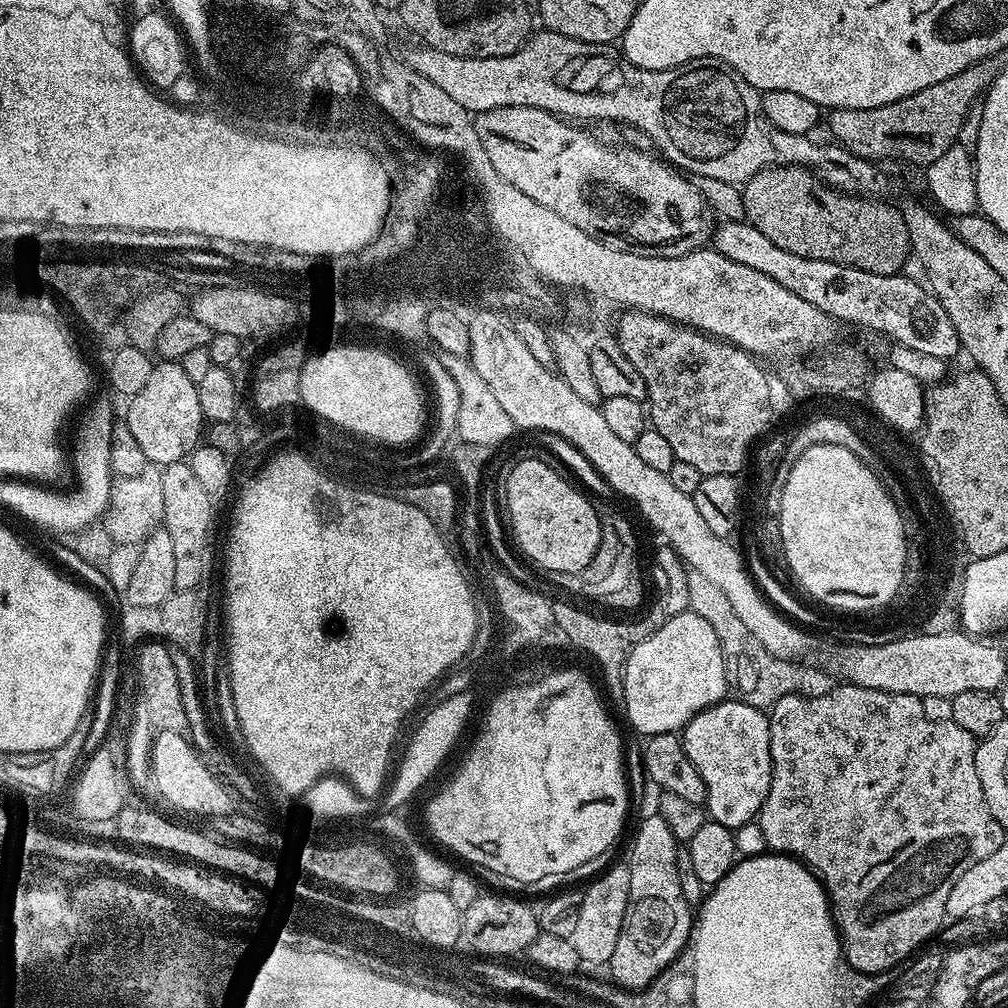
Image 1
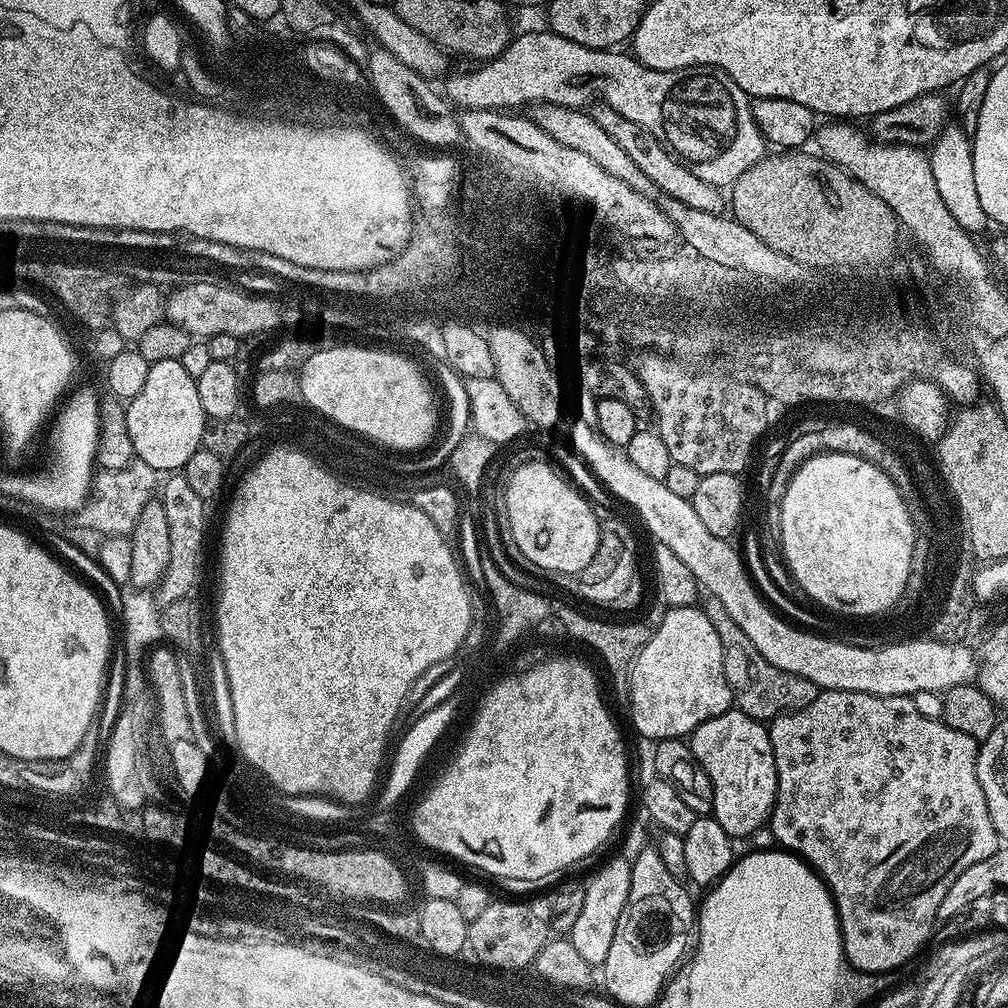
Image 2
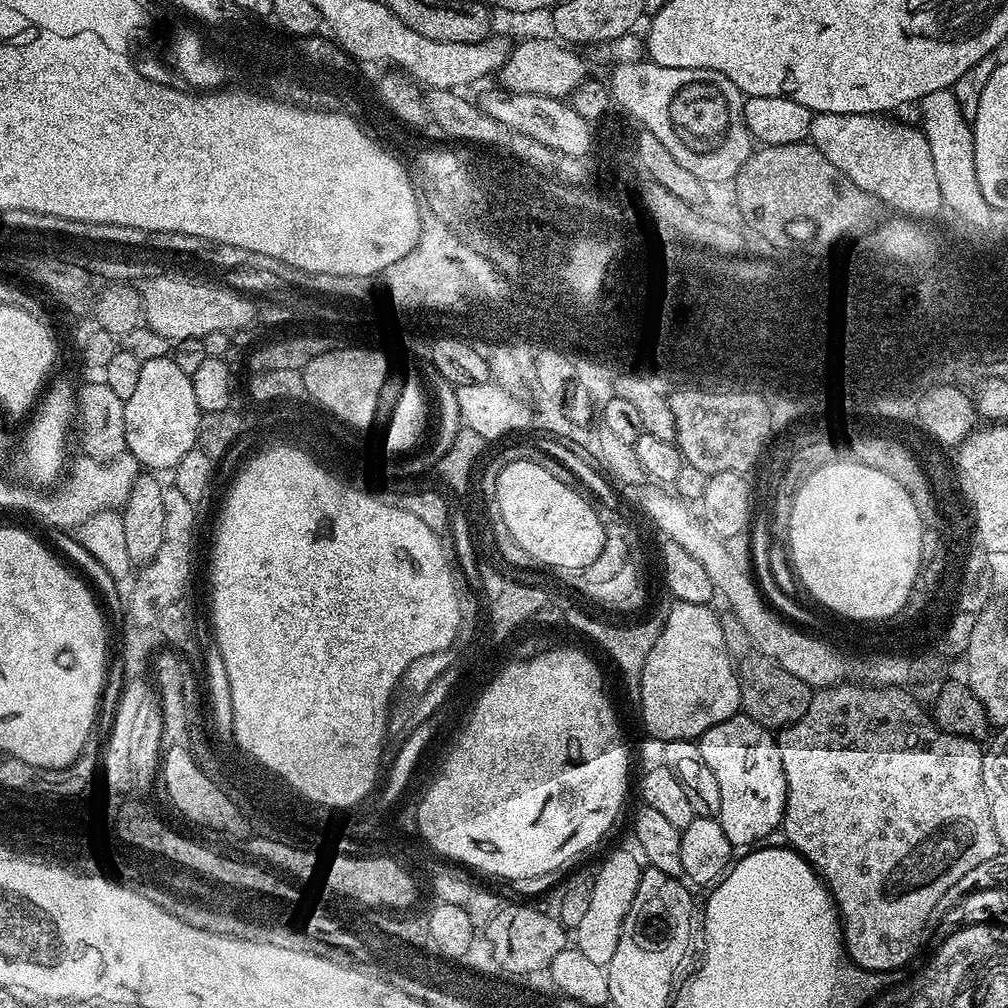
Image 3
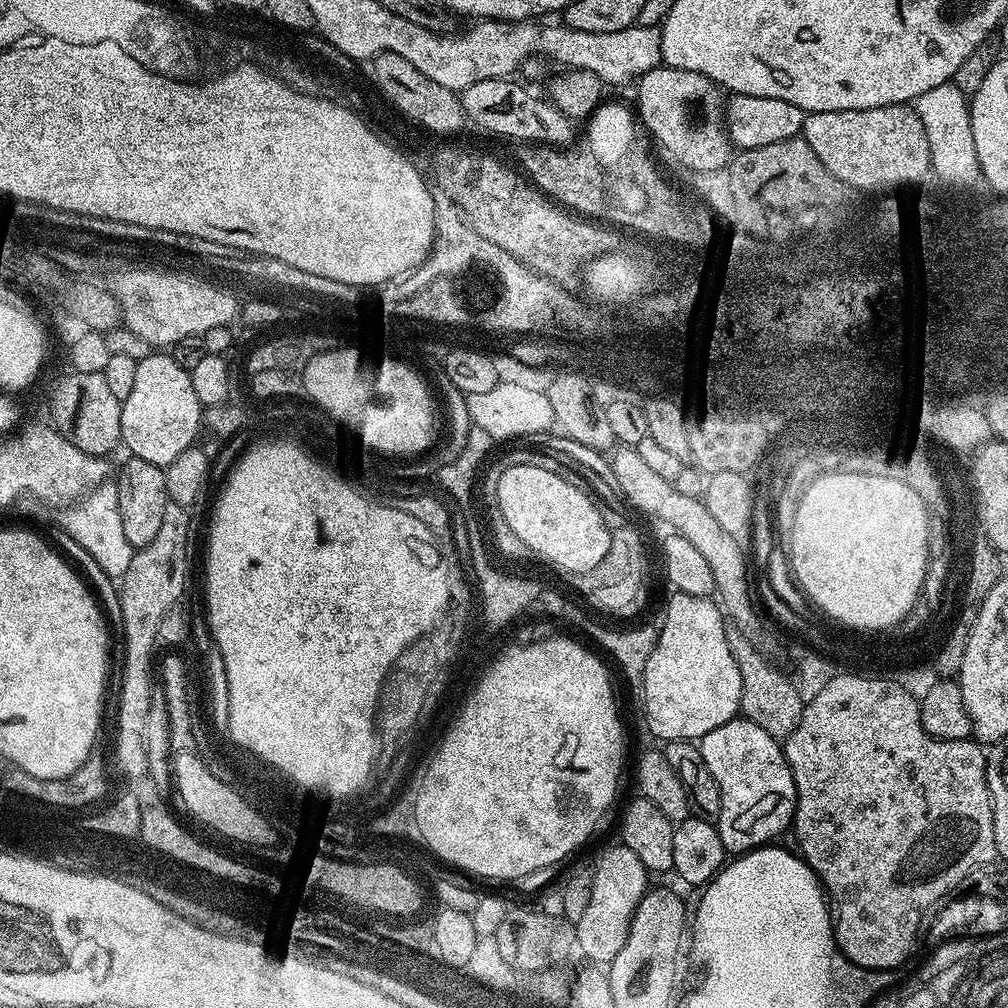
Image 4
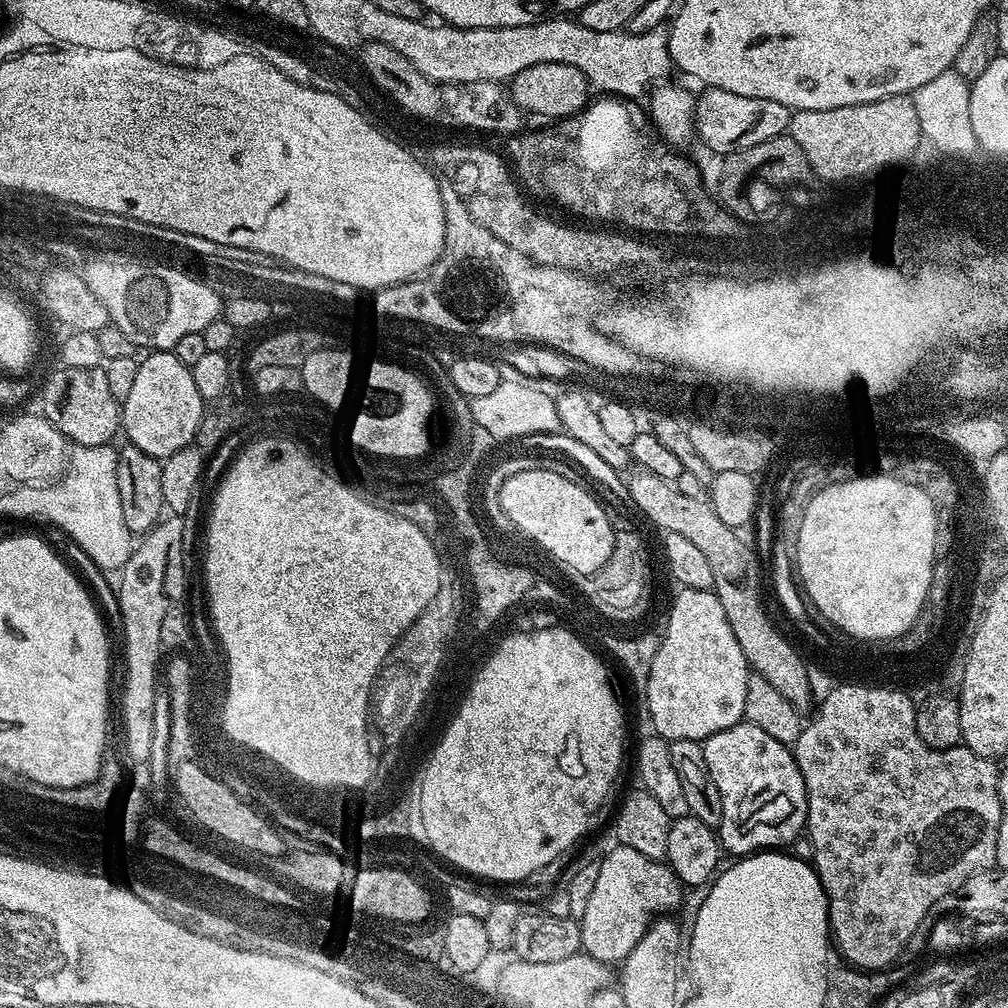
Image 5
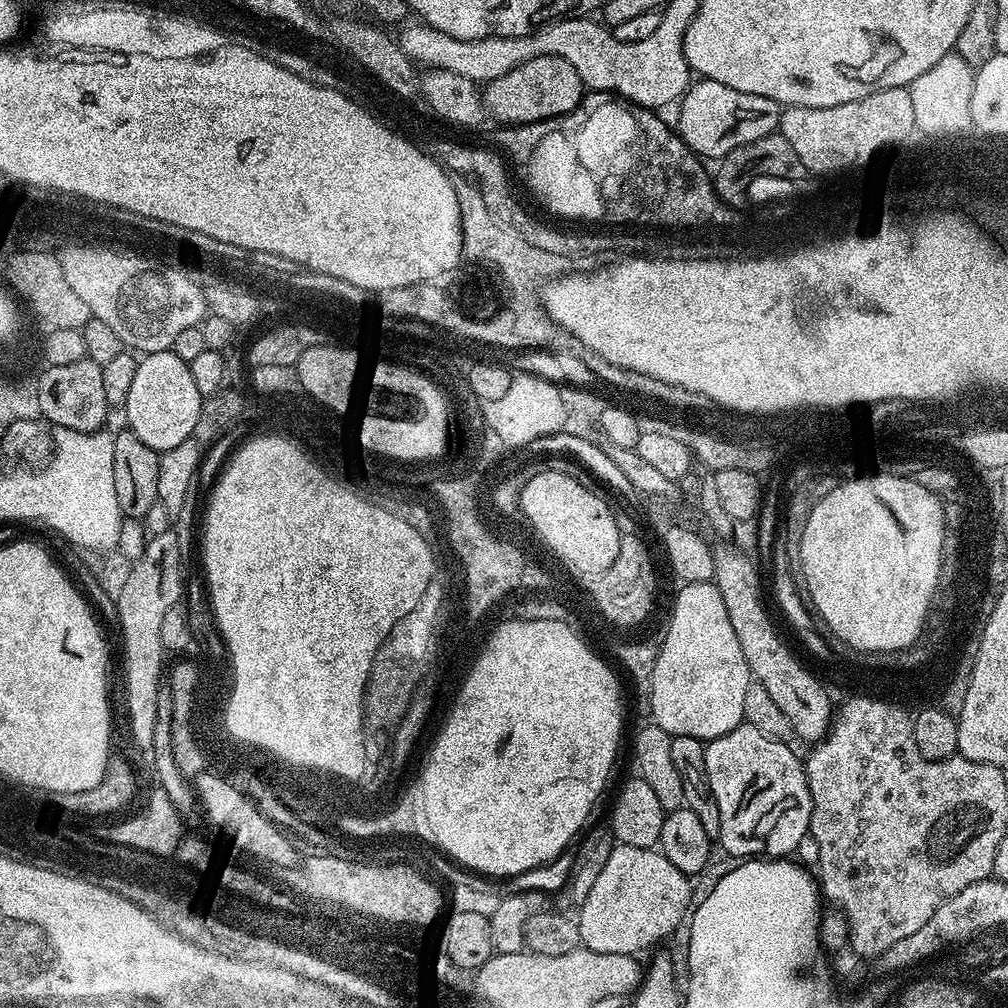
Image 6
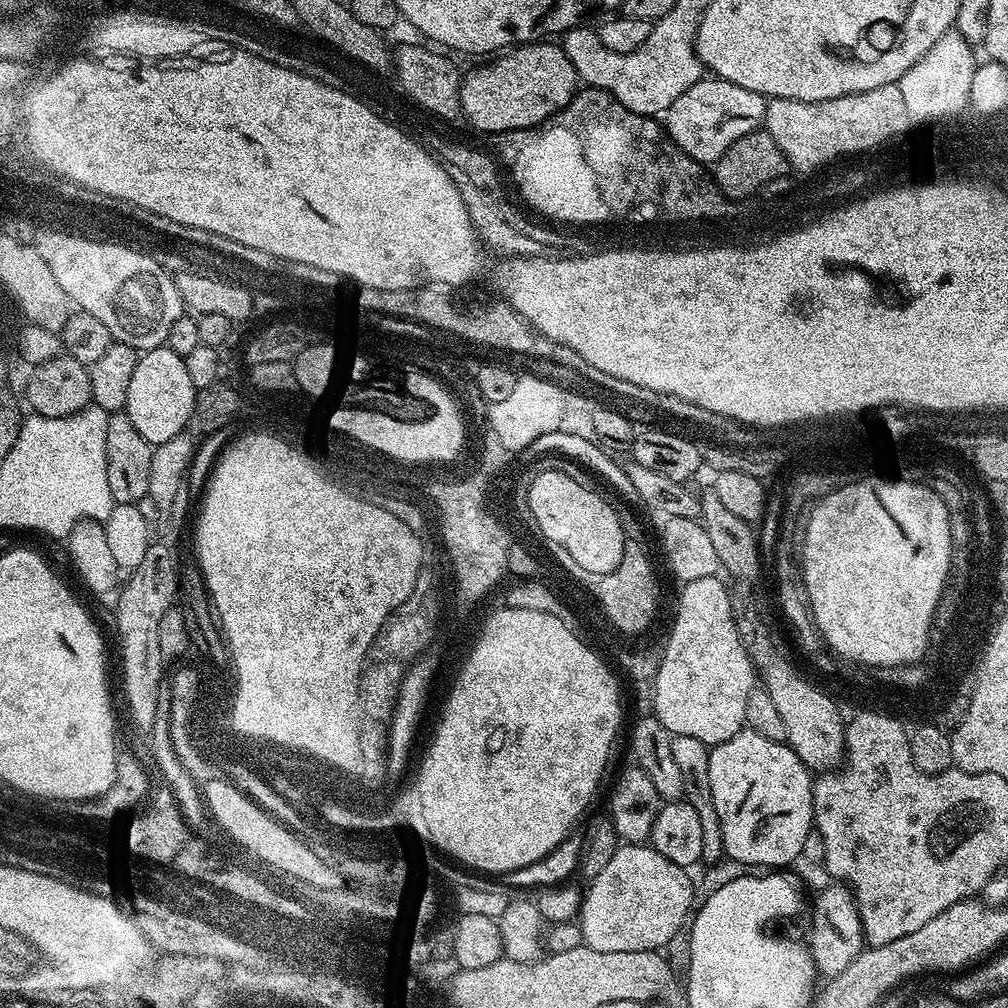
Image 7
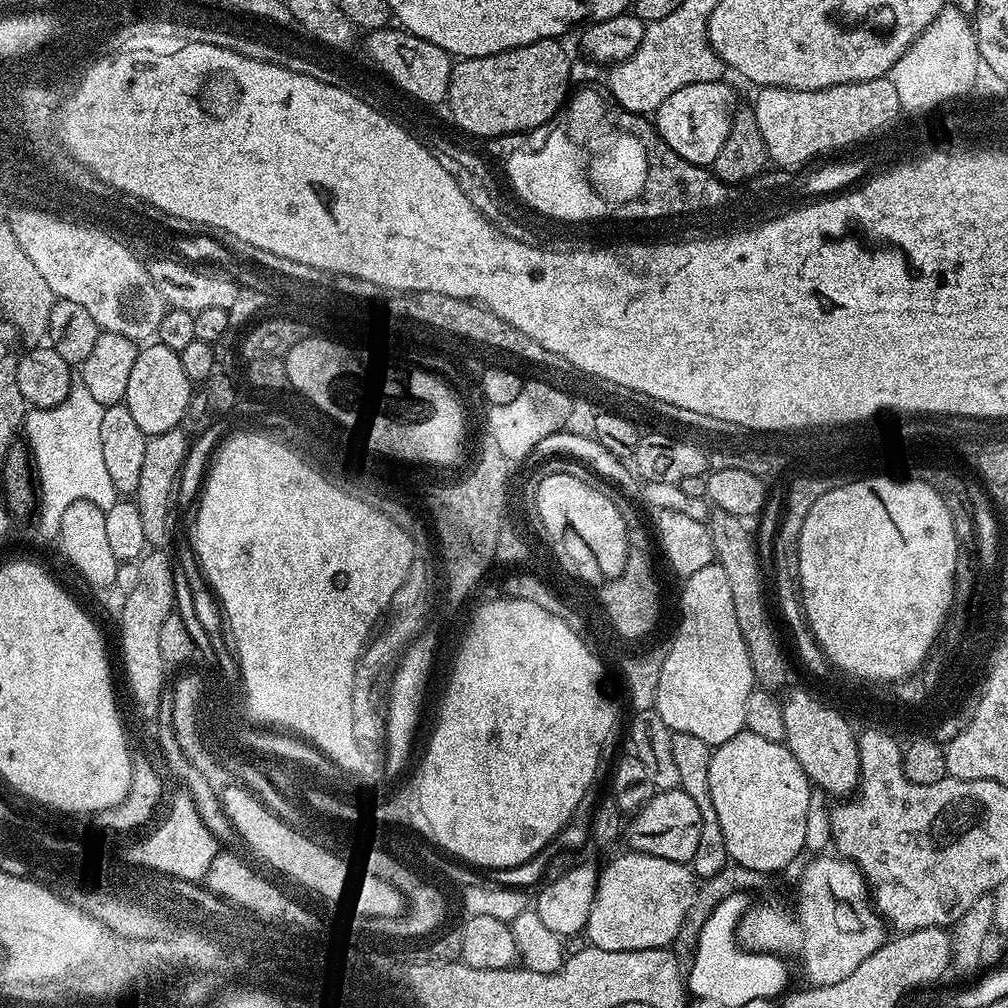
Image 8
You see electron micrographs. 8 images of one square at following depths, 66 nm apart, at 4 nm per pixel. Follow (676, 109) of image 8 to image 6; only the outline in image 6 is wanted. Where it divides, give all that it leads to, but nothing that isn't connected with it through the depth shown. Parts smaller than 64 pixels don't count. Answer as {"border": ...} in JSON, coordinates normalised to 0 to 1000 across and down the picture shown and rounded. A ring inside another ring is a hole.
{"border":[[[697,77],[684,82],[683,90],[673,100],[674,107],[673,134],[680,145],[694,157],[716,157],[732,145],[767,134],[773,128],[776,110],[775,104],[764,97],[736,93],[736,89],[724,89],[724,85],[716,81]]]}

